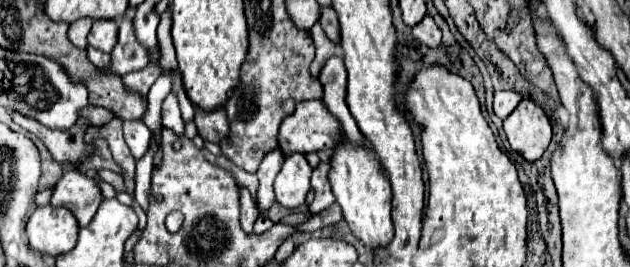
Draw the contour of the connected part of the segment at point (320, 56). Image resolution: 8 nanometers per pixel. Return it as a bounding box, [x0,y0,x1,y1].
[311,23,339,77]

